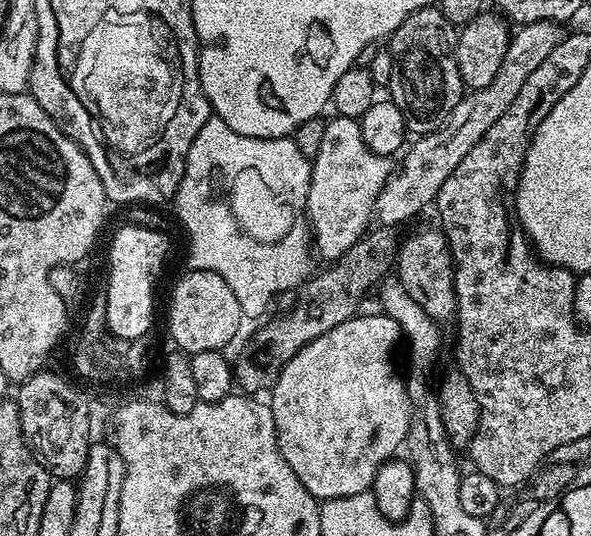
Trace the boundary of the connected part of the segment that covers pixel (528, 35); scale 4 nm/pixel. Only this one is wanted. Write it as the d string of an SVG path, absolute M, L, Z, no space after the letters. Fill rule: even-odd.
M541 21L519 25L509 34L504 51L504 63L500 63L500 71L496 71L496 79L488 83L488 87L480 87L463 92L460 103L456 103L448 119L436 131L421 134L414 146L411 144L405 150L406 158L400 161L396 172L386 181L380 191L378 202L374 208L376 221L382 227L398 227L401 221L417 215L421 209L426 209L435 204L438 199L440 187L444 187L444 179L464 163L464 159L488 135L488 127L516 103L516 95L520 95L520 87L560 47L564 36L563 26L557 21Z

